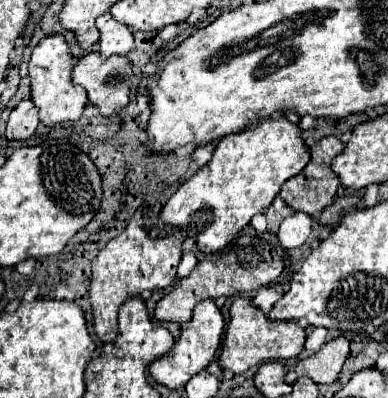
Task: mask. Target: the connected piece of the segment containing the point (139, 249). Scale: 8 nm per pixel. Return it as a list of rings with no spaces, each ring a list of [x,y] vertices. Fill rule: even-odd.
[[[142,208],[136,210],[130,224],[122,230],[120,236],[110,240],[96,260],[92,262],[92,284],[90,284],[90,302],[94,314],[94,332],[102,342],[114,342],[118,336],[118,308],[120,304],[130,298],[138,296],[144,290],[158,290],[166,288],[176,278],[176,268],[182,258],[182,242],[184,236],[176,230],[164,238],[150,238],[144,220]]]

